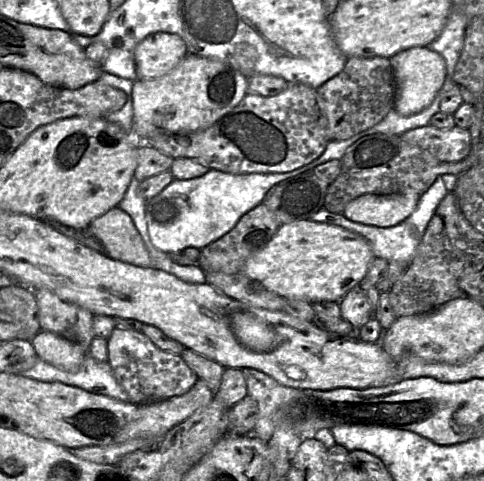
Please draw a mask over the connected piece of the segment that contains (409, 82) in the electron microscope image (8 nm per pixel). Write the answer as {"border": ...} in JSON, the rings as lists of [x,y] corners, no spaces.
{"border":[[[428,47],[403,50],[390,58],[396,83],[394,107],[400,115],[411,116],[427,108],[443,86],[446,77],[444,58]]]}

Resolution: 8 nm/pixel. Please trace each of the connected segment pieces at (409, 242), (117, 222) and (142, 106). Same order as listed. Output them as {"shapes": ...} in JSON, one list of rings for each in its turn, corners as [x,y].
{"shapes":[[[[441,175],[426,190],[426,192],[421,195],[418,205],[413,213],[403,222],[392,227],[383,228],[352,222],[348,220],[343,214],[334,214],[329,212],[325,208],[320,209],[316,214],[311,216],[310,220],[318,223],[326,223],[339,226],[361,235],[368,242],[375,257],[383,258],[388,262],[399,261],[410,263],[415,256],[421,237],[430,219],[434,215],[437,206],[448,192],[449,190],[447,191],[443,175]]],[[[119,206],[110,209],[95,219],[89,226],[91,233],[103,246],[103,253],[109,258],[141,267],[152,267],[152,260],[144,241],[131,217]]],[[[188,54],[167,75],[134,82],[132,130],[145,144],[144,139],[155,129],[173,133],[206,129],[241,102],[247,86],[248,78],[227,62]]]]}

